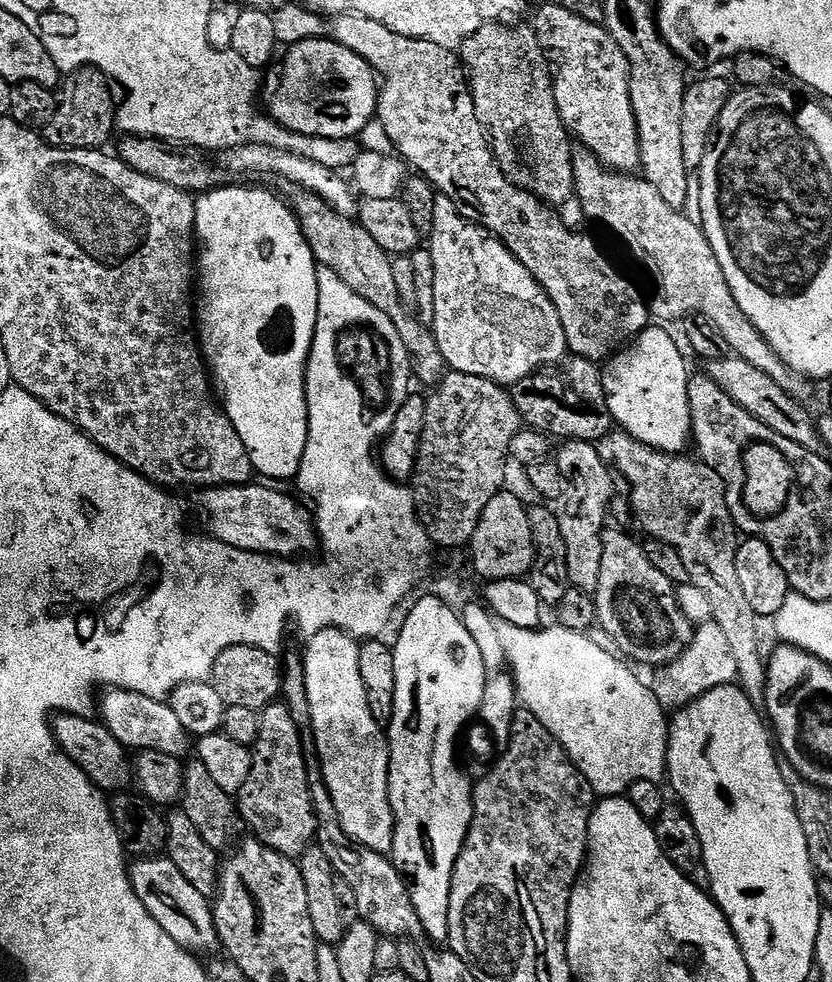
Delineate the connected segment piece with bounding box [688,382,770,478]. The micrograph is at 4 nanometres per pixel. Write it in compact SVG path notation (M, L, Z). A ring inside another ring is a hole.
M696 383L688 389L688 401L690 410L695 408L710 408L710 416L692 416L692 436L699 459L704 462L710 461L712 468L719 476L731 478L739 475L742 462L743 450L751 447L755 441L753 433L762 432L762 436L770 438L770 426L756 420L742 406L738 406L722 389L713 383Z

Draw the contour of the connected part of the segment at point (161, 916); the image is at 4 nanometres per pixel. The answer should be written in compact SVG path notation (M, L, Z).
M167 855L148 856L145 860L140 860L136 865L131 865L130 875L132 877L132 888L138 894L142 906L178 942L178 946L187 948L193 954L208 952L212 947L217 947L216 923L212 921L213 905L209 897L198 894L186 878L174 866L174 862L169 860Z

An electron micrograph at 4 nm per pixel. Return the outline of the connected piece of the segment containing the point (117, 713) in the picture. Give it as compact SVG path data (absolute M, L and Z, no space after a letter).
M112 686L105 692L108 693L101 700L99 697L98 700L98 712L100 708L98 716L110 730L110 734L114 734L114 738L118 738L120 744L128 748L132 746L131 749L134 750L149 748L175 757L181 755L180 751L184 748L186 733L182 722L178 722L171 703L155 700L146 694L138 694L131 688Z

